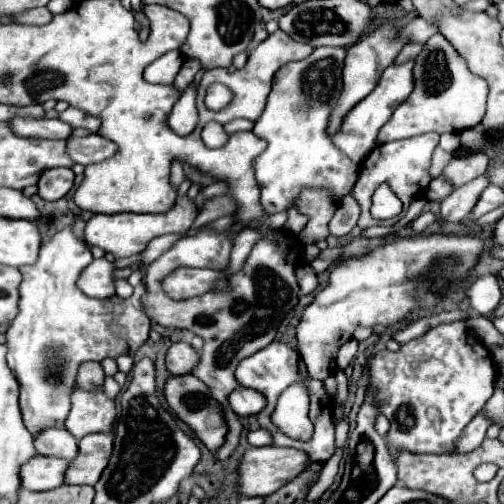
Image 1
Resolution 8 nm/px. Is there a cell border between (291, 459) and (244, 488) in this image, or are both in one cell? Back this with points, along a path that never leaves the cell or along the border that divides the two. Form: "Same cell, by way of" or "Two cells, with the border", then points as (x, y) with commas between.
Same cell, by way of (269, 478)

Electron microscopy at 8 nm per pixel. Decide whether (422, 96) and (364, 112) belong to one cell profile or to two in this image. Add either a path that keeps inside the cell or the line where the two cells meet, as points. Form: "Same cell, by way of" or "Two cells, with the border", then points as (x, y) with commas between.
Two cells, with the border (377, 143), (380, 128), (390, 120), (394, 110), (413, 92), (415, 86), (413, 73), (415, 59)

